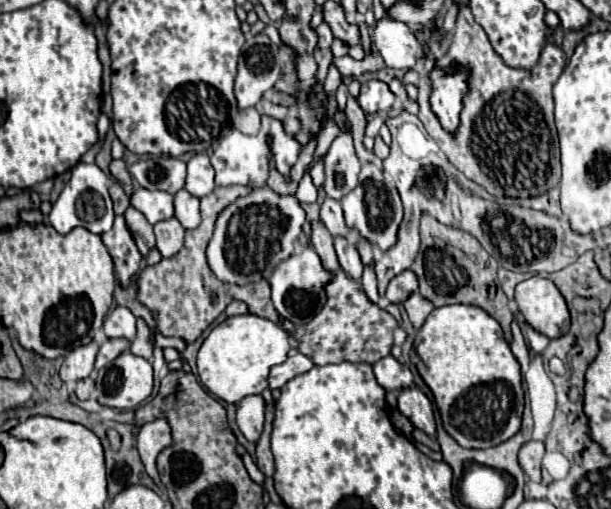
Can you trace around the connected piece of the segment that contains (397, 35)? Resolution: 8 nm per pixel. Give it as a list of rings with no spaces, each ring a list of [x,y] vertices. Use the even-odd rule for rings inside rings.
[[[382,18],[376,28],[370,30],[370,38],[388,68],[402,72],[414,68],[420,56],[420,42],[410,26],[390,18]]]

